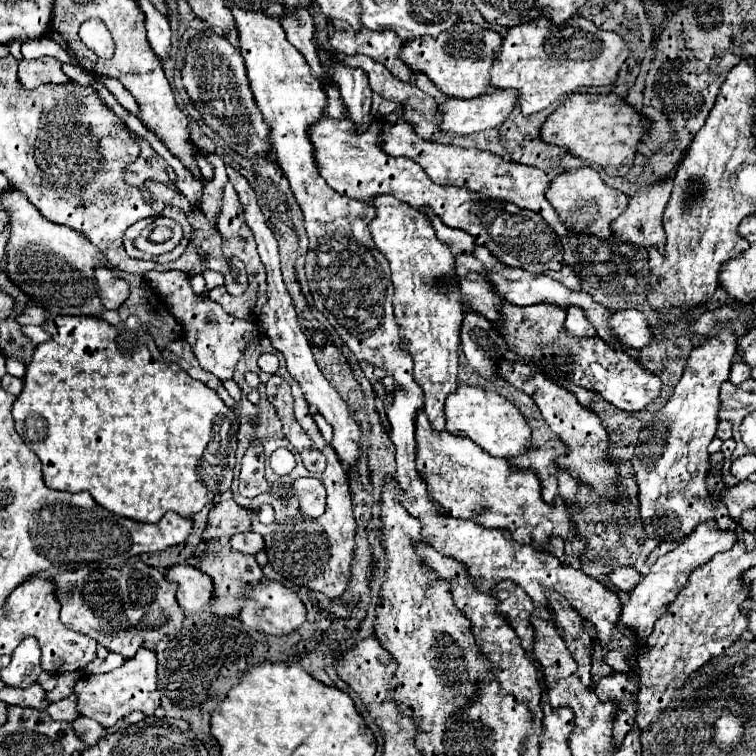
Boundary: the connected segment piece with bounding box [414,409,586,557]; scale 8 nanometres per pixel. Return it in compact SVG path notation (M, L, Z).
M420 409L416 419L416 469L426 481L426 489L430 493L430 499L440 503L442 507L450 509L450 515L456 519L470 519L482 527L494 527L494 529L506 529L512 533L512 537L520 543L534 543L536 547L542 547L552 535L560 535L566 541L566 555L578 557L586 549L586 543L582 543L582 537L576 535L574 523L570 519L570 509L564 505L564 499L558 497L552 503L544 503L540 497L540 481L530 471L512 471L508 465L508 459L498 459L482 451L472 439L466 437L454 437L448 431L434 433L426 413Z

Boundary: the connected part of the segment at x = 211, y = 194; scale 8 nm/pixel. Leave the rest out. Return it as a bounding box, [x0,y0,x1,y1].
[200,153,228,221]

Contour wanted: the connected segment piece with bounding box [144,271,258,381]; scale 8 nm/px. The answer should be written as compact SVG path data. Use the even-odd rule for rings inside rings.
M150 271L144 277L158 291L162 301L170 309L170 313L182 325L186 341L192 345L192 351L194 351L198 363L202 365L202 369L214 373L222 381L230 379L236 363L242 357L244 347L248 345L248 341L252 337L258 335L258 327L250 321L234 319L232 315L222 311L218 305L214 305L214 301L210 301L210 299L206 299L206 303L202 303L202 299L198 299L198 295L190 287L190 277L182 271L162 271L162 273Z

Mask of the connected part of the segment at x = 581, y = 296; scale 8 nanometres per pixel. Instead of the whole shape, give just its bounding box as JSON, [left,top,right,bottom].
[474,245,618,345]

